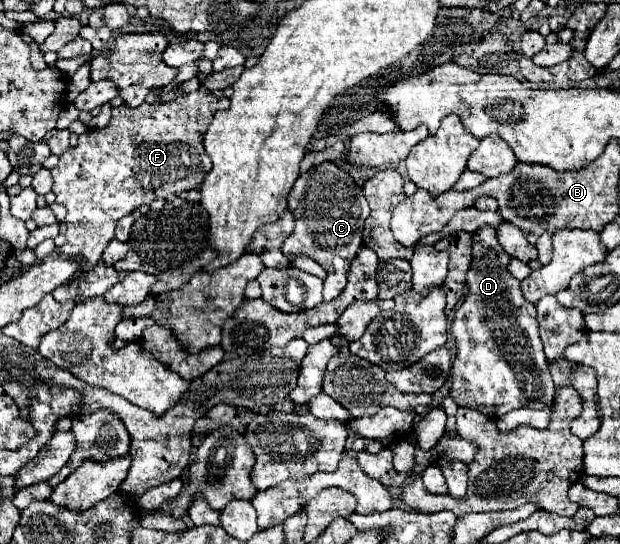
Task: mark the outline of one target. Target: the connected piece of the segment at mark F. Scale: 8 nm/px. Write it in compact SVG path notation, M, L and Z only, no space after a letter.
M180 85L174 87L178 91L176 99L164 103L142 103L140 107L120 105L112 109L112 119L104 129L90 129L80 135L78 145L74 149L64 151L58 165L52 169L54 185L52 191L56 193L56 201L64 203L68 209L66 215L66 243L60 247L62 255L80 255L82 275L88 273L94 263L100 261L102 251L114 239L114 227L124 217L130 215L136 207L144 203L152 203L154 199L166 199L168 195L180 195L184 191L196 189L210 169L210 159L202 147L202 135L206 133L214 113L218 109L226 109L230 101L226 97L214 97L204 91L184 93Z

